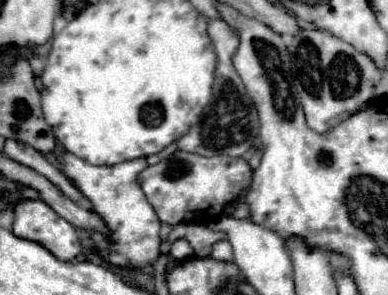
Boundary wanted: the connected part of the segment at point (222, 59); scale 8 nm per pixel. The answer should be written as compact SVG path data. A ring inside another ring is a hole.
M211 18L207 22L209 38L213 40L215 54L217 54L217 70L215 70L215 82L213 82L213 102L205 106L199 124L193 124L189 128L189 134L183 134L177 140L177 146L185 152L195 152L201 156L245 156L249 148L253 146L257 132L259 132L259 118L257 110L233 66L233 54L237 52L237 34L229 30L229 24L223 18Z

